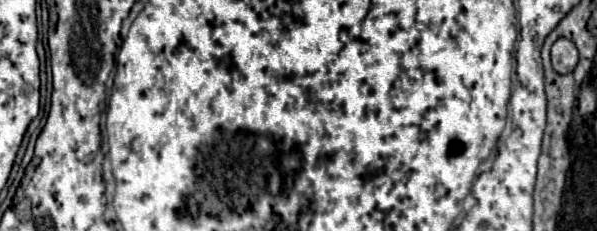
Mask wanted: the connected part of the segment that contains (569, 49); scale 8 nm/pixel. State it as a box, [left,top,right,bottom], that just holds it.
[551,39,577,73]

